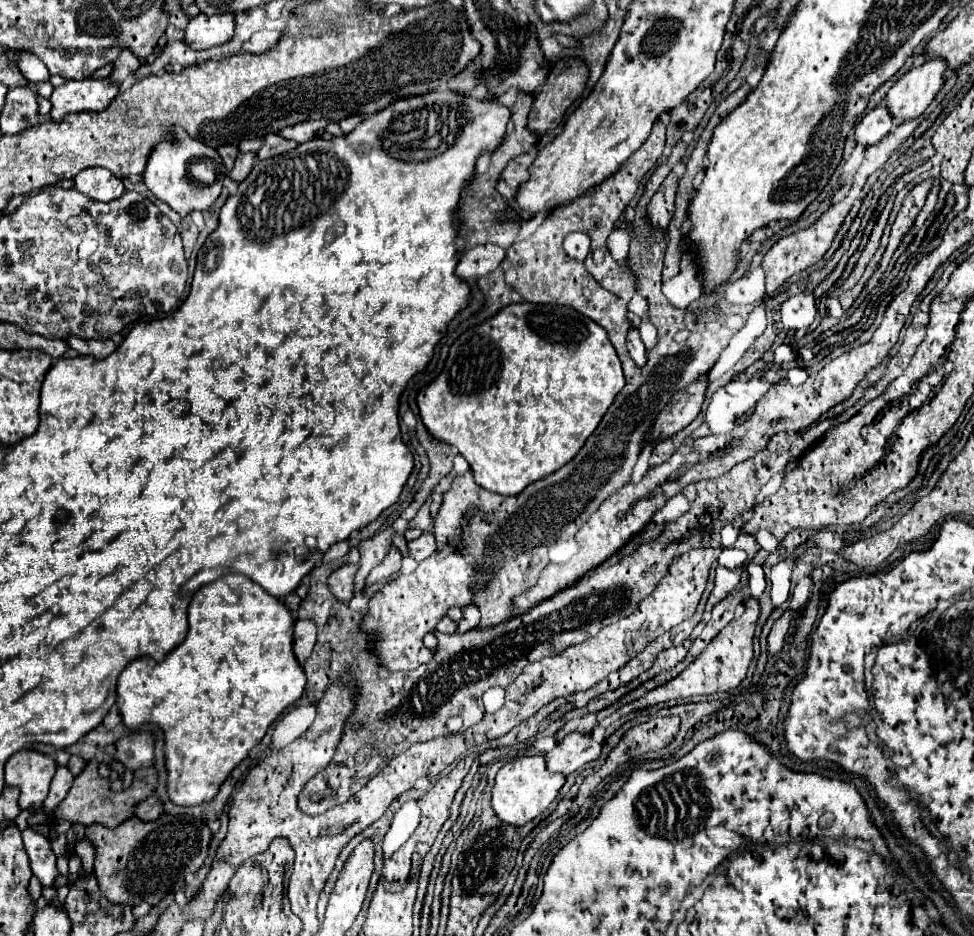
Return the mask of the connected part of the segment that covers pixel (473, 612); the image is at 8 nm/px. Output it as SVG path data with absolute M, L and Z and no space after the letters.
M467 604L463 608L463 618L459 620L459 632L467 632L467 630L473 630L479 626L479 620L481 620L481 612L475 604Z

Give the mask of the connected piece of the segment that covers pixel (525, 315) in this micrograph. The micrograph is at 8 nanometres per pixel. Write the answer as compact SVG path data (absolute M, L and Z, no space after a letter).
M523 302L523 304L511 304L511 306L503 308L491 320L461 334L449 350L443 372L427 388L423 388L419 392L417 404L419 404L421 420L427 426L427 430L437 440L445 440L445 444L451 444L461 452L461 456L469 462L471 472L473 472L477 484L481 484L481 488L485 488L489 492L497 492L501 496L517 496L529 484L541 480L541 476L549 476L549 474L557 472L557 468L563 468L569 460L573 460L573 456L577 456L577 452L585 446L585 440L593 434L597 424L603 420L605 412L609 410L609 406L613 404L615 396L621 392L623 386L625 386L625 378L621 372L621 362L615 354L613 344L607 338L607 332L599 324L595 324L591 318L587 318L581 312L567 308L567 306L535 306L535 304Z

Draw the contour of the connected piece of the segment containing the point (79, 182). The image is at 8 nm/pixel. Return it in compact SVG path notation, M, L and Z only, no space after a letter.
M85 168L73 180L81 194L99 202L111 202L125 192L123 180L113 176L107 168Z

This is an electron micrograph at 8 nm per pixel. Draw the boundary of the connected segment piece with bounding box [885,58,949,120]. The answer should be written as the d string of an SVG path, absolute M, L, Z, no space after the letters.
M935 58L911 68L905 76L901 76L885 98L885 106L889 108L891 116L903 120L921 116L943 88L947 70L949 66L945 60Z

